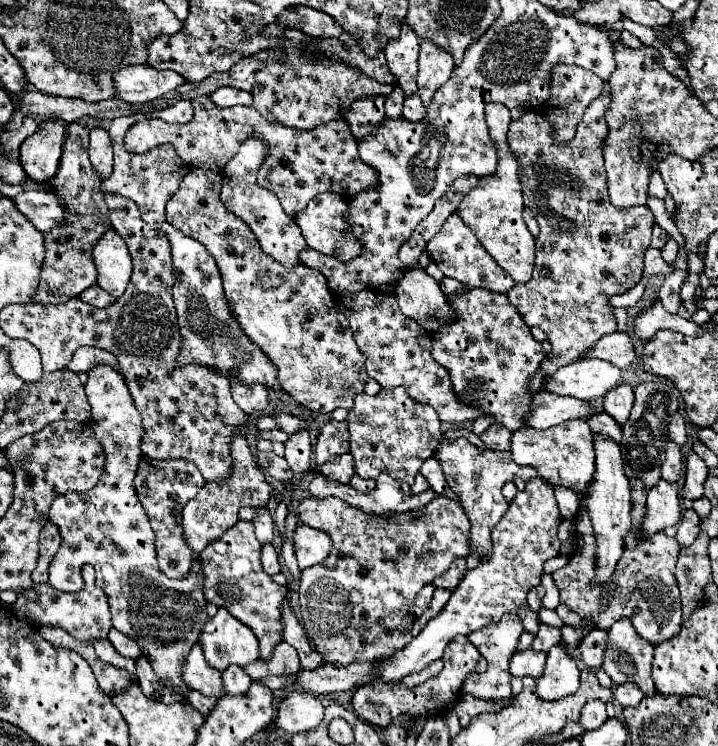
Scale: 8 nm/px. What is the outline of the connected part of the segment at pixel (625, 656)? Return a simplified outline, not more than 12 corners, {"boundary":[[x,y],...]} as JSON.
{"boundary":[[631,619],[609,629],[603,669],[621,685],[631,681],[657,695],[651,677],[653,645]]}

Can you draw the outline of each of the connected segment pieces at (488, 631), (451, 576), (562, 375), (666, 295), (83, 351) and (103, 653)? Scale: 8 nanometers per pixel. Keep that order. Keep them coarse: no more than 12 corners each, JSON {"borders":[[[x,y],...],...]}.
{"borders":[[[513,613],[469,635],[487,659],[463,691],[485,701],[511,699],[509,659],[521,619]],[[455,559],[443,575],[433,581],[437,589],[453,591],[461,581],[465,559]],[[601,359],[561,367],[547,391],[595,401],[621,385]],[[663,283],[659,301],[669,313],[679,309],[679,285]],[[79,347],[67,369],[89,371],[109,363],[121,371],[115,355],[97,347]],[[95,639],[101,661],[111,663],[135,677],[135,661],[117,653],[107,639]]]}

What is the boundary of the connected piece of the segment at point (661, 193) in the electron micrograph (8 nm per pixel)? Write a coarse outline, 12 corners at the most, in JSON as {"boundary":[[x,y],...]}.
{"boundary":[[659,173],[651,177],[649,195],[665,199],[663,179]]}

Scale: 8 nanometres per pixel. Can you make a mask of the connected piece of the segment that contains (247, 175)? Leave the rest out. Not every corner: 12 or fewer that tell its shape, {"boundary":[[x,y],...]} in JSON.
{"boundary":[[241,143],[223,169],[221,201],[267,255],[297,267],[309,245],[255,179],[269,143]]}

